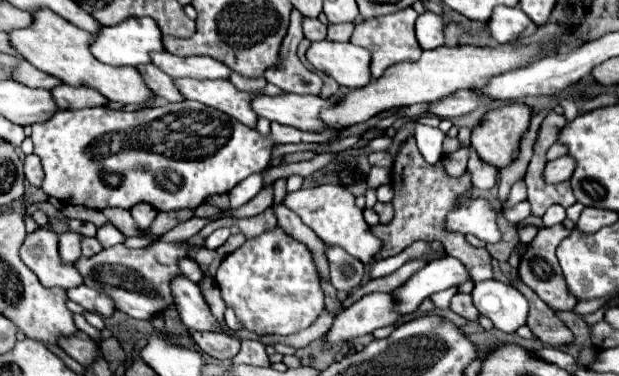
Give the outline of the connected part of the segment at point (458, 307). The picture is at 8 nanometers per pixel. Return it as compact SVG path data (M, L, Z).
M455 294L451 298L451 310L455 314L463 316L465 320L479 320L479 312L477 312L477 308L473 308L469 294Z

